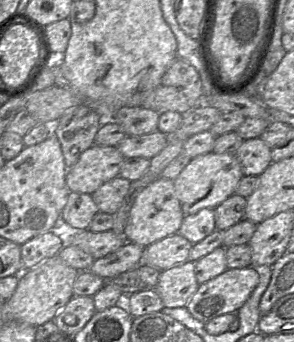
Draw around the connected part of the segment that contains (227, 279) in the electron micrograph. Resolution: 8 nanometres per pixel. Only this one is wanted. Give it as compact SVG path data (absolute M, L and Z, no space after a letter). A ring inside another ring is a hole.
M255 267L227 268L222 274L200 284L186 308L203 323L223 314L236 313L257 286L259 276L260 270Z

